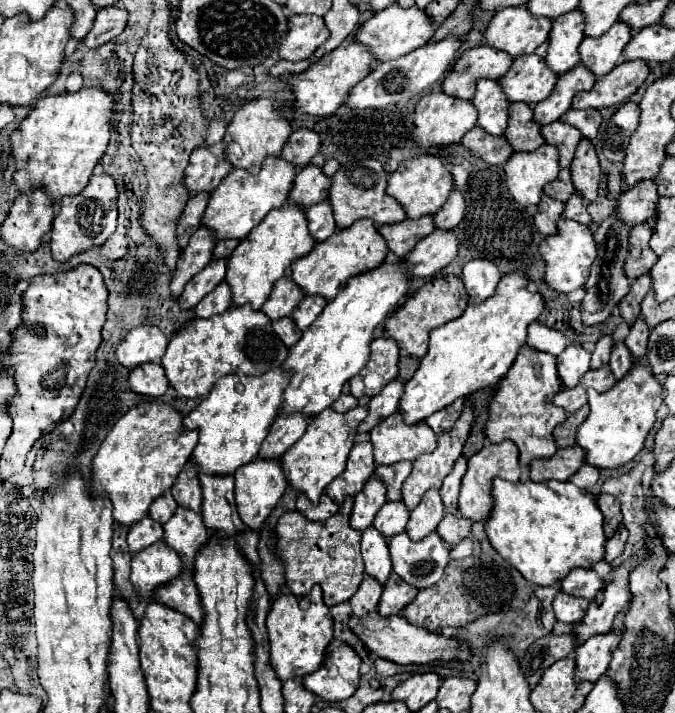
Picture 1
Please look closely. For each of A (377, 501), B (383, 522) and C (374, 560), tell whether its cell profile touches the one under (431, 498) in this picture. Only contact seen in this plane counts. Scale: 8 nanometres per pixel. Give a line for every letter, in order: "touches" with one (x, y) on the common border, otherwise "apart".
A: apart
B: touches (408, 519)
C: apart

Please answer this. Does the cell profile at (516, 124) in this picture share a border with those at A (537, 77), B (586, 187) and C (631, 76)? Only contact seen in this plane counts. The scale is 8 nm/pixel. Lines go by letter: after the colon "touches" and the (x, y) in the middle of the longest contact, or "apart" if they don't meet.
A: touches (522, 101)
B: apart
C: apart

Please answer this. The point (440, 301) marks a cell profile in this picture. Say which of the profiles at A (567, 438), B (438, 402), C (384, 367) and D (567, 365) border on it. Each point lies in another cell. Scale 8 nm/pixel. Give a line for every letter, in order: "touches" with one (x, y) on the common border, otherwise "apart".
A: apart
B: touches (439, 326)
C: touches (395, 340)
D: apart

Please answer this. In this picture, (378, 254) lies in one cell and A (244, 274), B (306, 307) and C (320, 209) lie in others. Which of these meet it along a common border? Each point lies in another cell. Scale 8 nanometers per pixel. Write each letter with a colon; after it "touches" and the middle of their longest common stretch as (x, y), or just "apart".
A: touches (305, 254)
B: touches (317, 294)
C: touches (328, 236)

